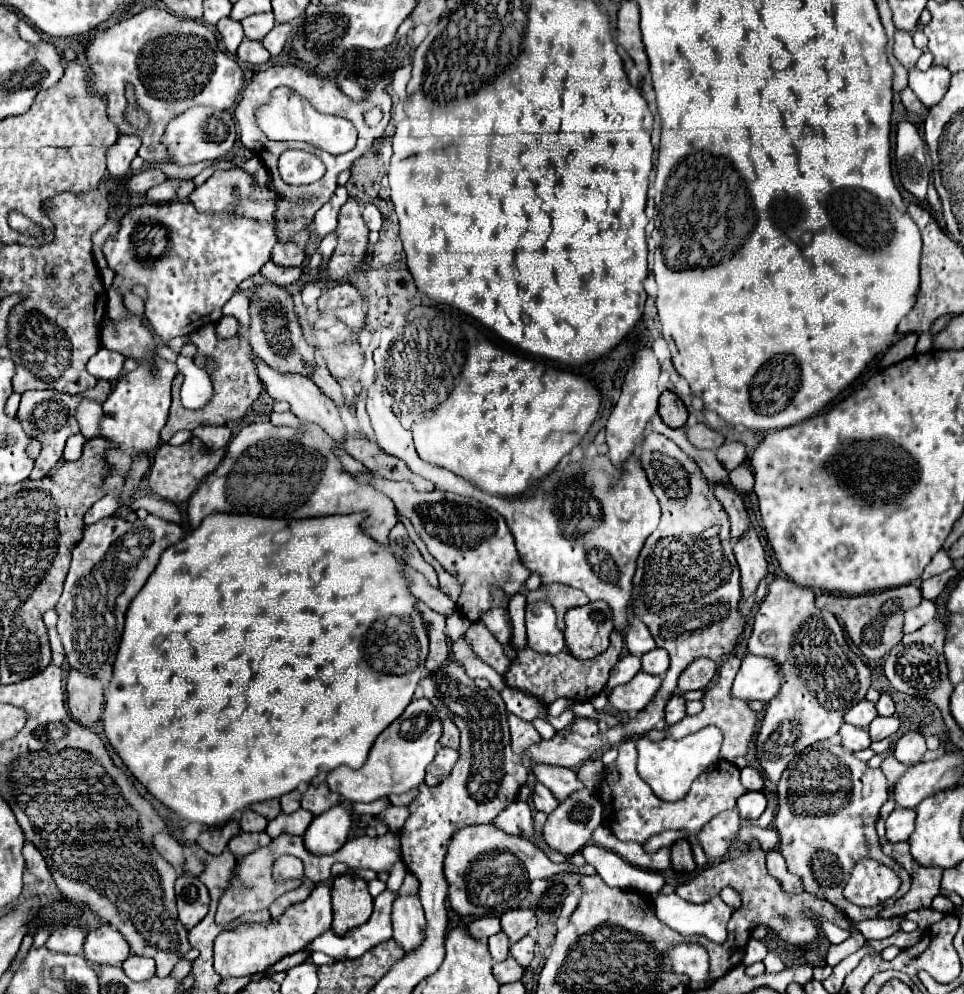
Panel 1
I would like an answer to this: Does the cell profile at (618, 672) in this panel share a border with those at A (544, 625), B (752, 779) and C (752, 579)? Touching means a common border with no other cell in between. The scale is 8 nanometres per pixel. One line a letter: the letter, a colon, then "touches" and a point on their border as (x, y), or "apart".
A: apart
B: apart
C: apart

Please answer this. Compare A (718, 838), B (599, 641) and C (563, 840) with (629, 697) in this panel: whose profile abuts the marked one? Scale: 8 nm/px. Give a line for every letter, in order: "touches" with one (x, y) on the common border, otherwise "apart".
A: apart
B: apart
C: apart

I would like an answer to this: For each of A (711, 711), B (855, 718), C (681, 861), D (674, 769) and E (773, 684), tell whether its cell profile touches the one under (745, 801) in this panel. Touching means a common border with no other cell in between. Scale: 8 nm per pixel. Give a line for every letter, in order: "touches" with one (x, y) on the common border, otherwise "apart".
A: apart
B: apart
C: apart
D: apart
E: apart

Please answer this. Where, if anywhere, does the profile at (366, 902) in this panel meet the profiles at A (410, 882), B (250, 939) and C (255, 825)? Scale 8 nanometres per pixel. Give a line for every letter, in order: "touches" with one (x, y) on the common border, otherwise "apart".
A: apart
B: touches (331, 906)
C: apart

